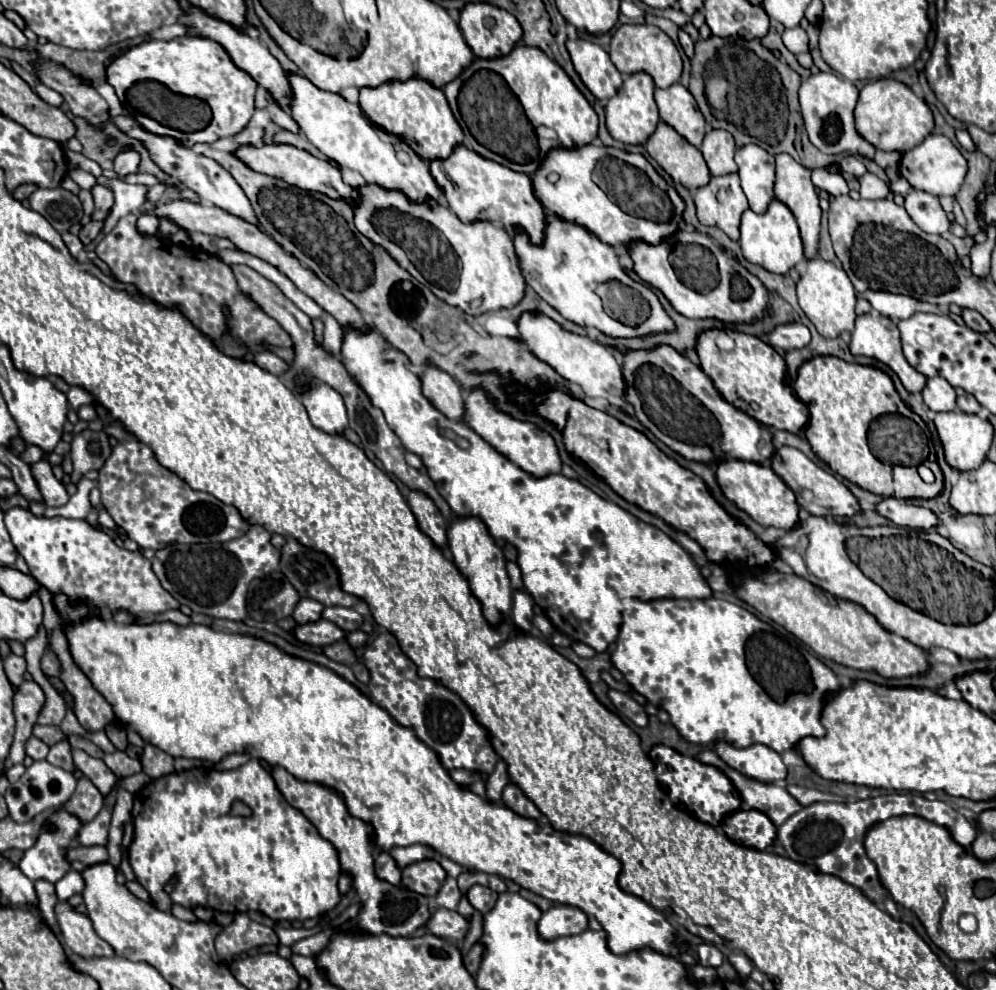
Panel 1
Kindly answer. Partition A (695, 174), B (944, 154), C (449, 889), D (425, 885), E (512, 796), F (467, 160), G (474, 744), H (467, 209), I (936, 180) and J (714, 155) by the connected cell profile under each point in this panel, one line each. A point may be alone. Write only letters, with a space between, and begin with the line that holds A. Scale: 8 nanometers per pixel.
A
B I
C
D
E
F H
G
J

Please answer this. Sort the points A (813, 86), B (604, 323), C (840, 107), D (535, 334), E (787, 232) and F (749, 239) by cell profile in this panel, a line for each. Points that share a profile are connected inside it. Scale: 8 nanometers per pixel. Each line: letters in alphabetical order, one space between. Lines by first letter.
A C
B
D
E F

